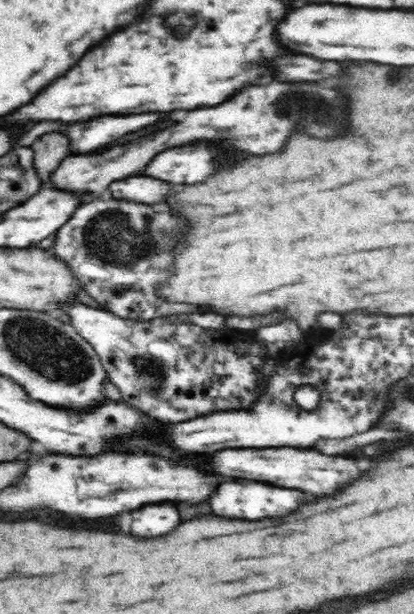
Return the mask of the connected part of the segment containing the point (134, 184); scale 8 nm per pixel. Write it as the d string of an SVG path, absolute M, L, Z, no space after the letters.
M127 177L121 181L113 181L109 191L115 199L131 199L149 203L149 199L157 199L157 191L161 191L161 181L153 177Z

